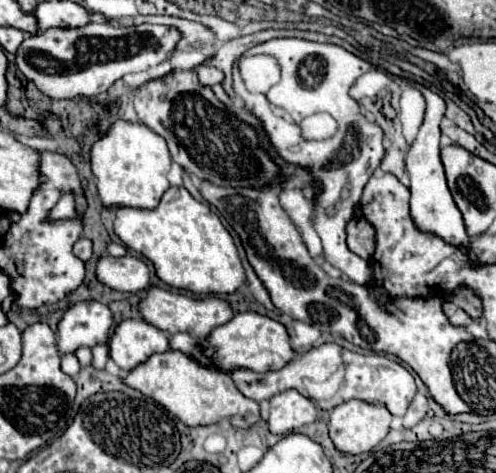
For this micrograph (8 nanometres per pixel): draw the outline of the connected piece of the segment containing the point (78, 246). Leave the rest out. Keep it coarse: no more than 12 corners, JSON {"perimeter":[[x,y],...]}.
{"perimeter":[[79,239],[73,245],[73,255],[81,261],[91,257],[91,241]]}

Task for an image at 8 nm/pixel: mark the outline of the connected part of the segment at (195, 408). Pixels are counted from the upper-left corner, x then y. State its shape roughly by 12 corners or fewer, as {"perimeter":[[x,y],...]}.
{"perimeter":[[181,351],[123,381],[189,427],[247,429],[259,403]]}

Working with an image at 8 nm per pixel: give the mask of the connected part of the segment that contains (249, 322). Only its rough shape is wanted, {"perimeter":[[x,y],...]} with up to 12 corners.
{"perimeter":[[237,313],[201,343],[223,371],[265,373],[297,355],[287,329]]}

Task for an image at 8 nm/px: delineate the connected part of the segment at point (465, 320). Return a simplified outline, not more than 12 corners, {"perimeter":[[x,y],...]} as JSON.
{"perimeter":[[457,307],[449,317],[449,323],[455,327],[467,327],[473,319]]}

